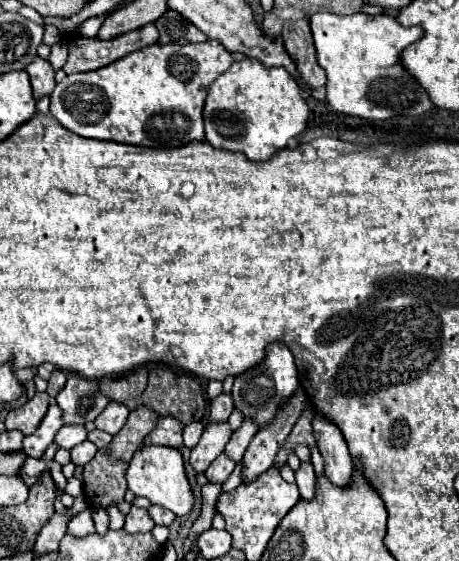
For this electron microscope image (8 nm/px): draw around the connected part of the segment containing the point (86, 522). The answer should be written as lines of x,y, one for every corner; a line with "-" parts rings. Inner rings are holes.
90,509
76,515
68,525
68,533
74,535
74,537
84,537
84,535
90,535
94,531
96,529
94,529
94,523
92,523
92,517
90,517

